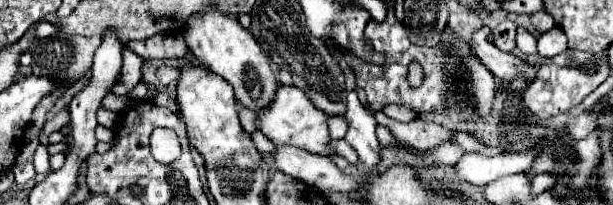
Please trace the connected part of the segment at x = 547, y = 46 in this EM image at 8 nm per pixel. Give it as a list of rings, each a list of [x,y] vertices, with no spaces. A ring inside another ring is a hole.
[[[553,27],[551,31],[543,33],[539,39],[537,39],[537,51],[539,55],[543,57],[553,57],[553,55],[559,55],[567,49],[567,37],[565,33],[559,29],[559,27]]]

